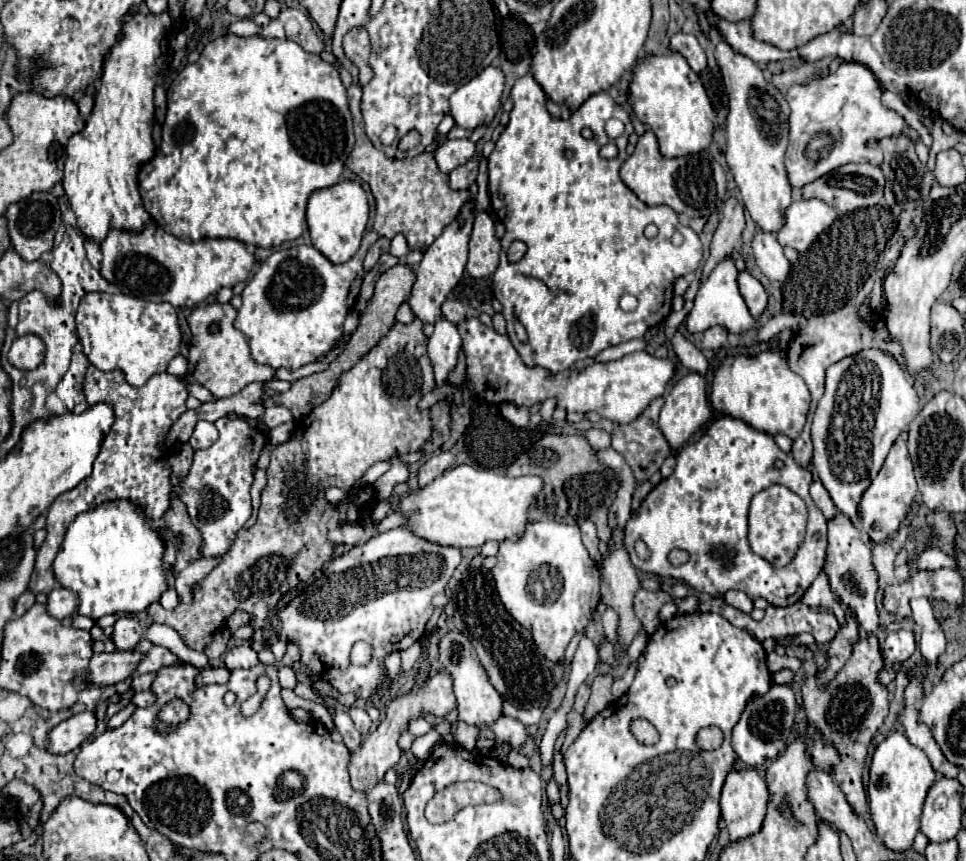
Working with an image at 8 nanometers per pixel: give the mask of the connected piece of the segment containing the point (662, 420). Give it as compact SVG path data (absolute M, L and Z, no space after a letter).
M687 374L685 378L681 378L665 396L665 406L661 410L659 416L659 428L665 436L665 440L669 440L669 446L673 450L679 450L687 444L687 440L701 430L711 418L711 408L707 402L707 392L705 392L705 380L699 374Z

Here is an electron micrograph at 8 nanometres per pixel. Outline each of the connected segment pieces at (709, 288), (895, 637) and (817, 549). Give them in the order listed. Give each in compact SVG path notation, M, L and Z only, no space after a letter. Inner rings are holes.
M729 256L715 266L715 270L709 274L709 278L701 284L701 288L695 296L695 306L687 316L687 332L689 334L703 332L717 324L725 326L733 334L747 334L755 328L755 318L749 314L749 308L737 288L737 276L739 276L739 270L735 266L735 256Z
M911 630L889 632L883 642L883 658L891 664L903 664L917 648L915 634Z
M721 416L697 442L685 446L677 454L675 472L661 480L641 502L639 510L625 526L625 548L633 566L641 572L681 580L695 592L717 598L729 590L741 590L751 600L765 598L773 606L791 606L803 598L825 562L827 520L809 496L811 480L811 470L801 468L791 454L783 452L771 434L759 432L733 416ZM775 460L783 460L785 468L775 468ZM773 484L783 484L801 496L809 510L805 538L797 546L793 560L783 568L757 556L747 538L749 502L757 492ZM637 538L641 538L651 552L647 560L635 554L633 544ZM673 548L685 548L689 552L689 562L677 568L669 566L667 556Z

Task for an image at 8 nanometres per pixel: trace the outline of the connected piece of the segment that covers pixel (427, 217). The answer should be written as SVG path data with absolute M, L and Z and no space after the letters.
M353 84L347 90L347 94L357 138L355 148L347 158L347 168L353 174L357 174L363 182L367 182L371 194L375 196L373 230L379 236L387 238L393 238L397 232L403 232L413 250L425 250L442 233L442 228L457 216L461 204L469 198L469 192L455 192L449 188L449 178L437 170L433 154L419 154L415 158L395 160L387 158L381 150L377 150L365 134L365 122L359 108L361 88Z

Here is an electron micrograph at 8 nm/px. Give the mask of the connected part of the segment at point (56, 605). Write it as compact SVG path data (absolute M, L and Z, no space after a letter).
M57 586L49 598L47 598L47 608L49 608L49 614L57 620L63 620L63 618L71 618L75 612L77 612L77 594L75 592L69 592L69 588L63 588L63 586Z

